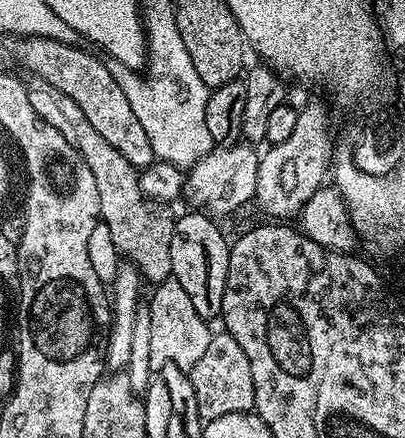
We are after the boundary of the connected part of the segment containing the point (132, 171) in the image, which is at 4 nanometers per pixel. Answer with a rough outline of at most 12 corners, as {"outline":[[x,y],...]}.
{"outline":[[38,78],[29,106],[97,182],[101,221],[148,285],[172,279],[176,217],[69,94]]}

